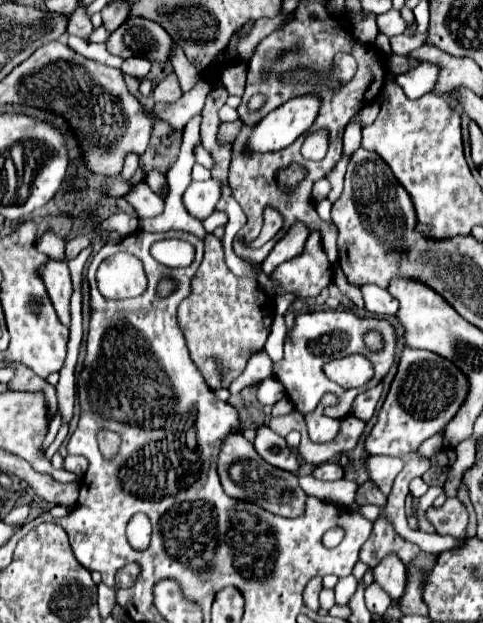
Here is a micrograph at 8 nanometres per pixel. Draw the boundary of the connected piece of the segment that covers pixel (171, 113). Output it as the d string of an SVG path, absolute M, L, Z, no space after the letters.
M199 79L199 83L191 91L183 93L179 97L179 101L175 101L175 103L157 103L155 113L157 113L159 119L169 121L169 125L175 131L181 131L191 117L201 113L209 89L211 89L211 85L205 79Z

